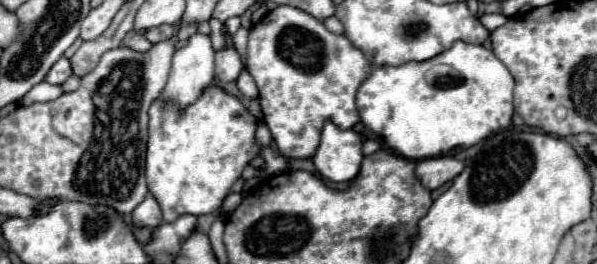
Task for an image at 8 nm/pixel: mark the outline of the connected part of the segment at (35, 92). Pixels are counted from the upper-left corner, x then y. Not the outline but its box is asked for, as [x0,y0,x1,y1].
[19,82,61,106]

